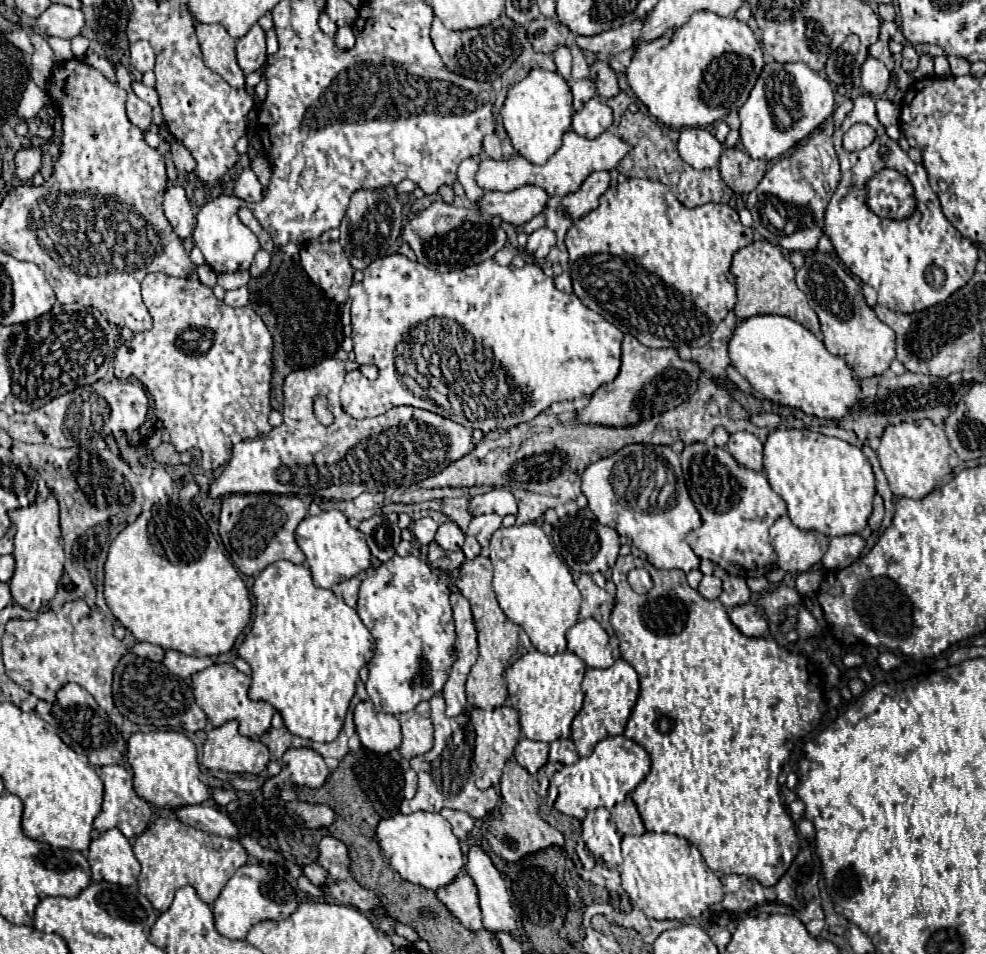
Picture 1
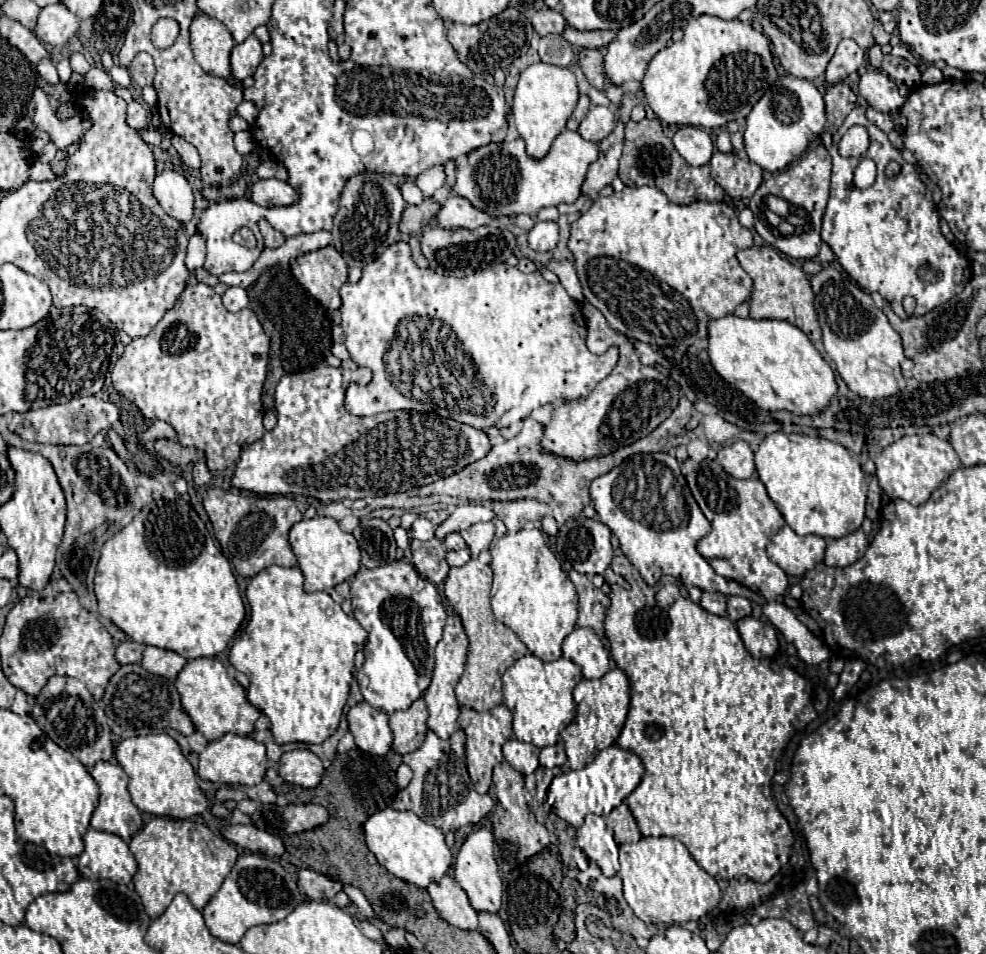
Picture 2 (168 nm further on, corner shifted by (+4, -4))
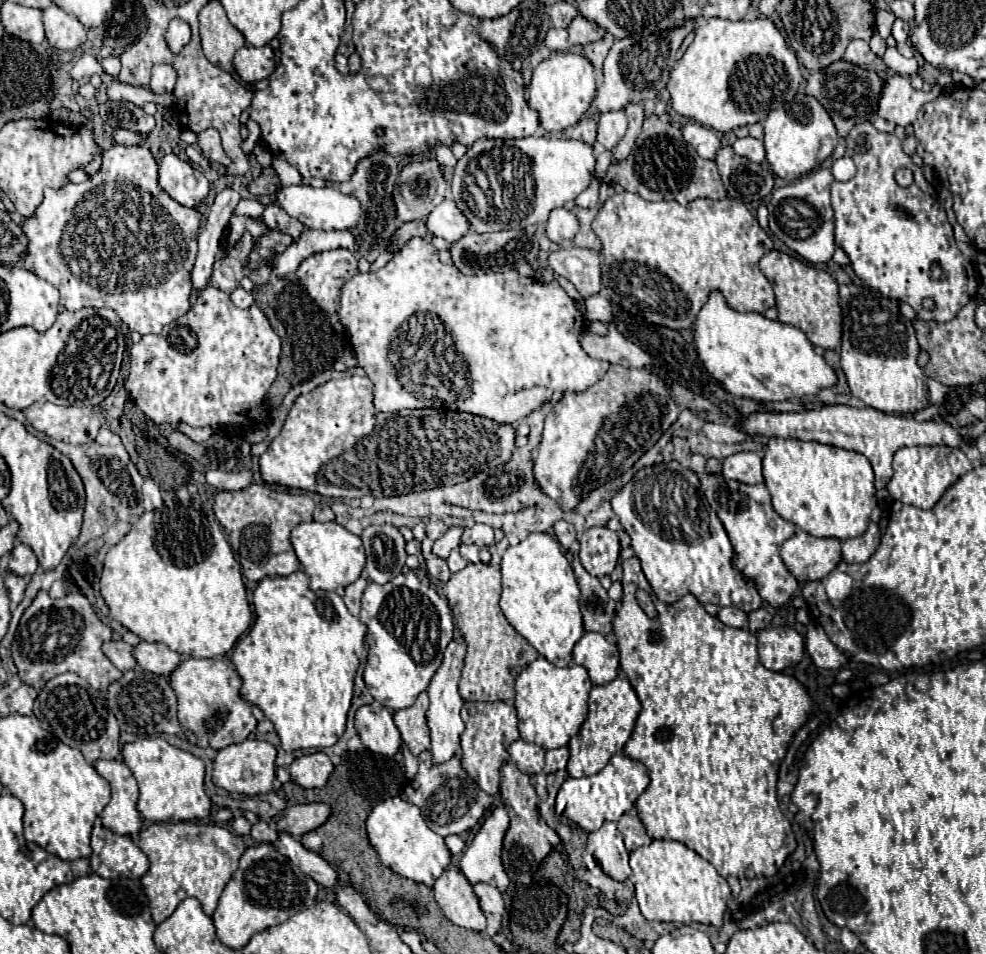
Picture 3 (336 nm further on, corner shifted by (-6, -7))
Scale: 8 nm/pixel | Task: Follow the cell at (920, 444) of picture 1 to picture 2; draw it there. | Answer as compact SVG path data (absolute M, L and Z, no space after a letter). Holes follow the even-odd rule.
M927 432L927 434L913 434L895 440L887 448L883 448L881 454L877 454L875 466L877 466L879 486L889 498L901 498L911 502L913 506L919 506L929 500L931 492L943 480L947 480L953 470L961 468L961 462L947 440Z

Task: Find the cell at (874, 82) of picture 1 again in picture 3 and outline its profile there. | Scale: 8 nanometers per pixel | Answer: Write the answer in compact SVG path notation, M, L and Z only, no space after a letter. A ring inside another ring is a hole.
M901 75L887 77L877 113L891 125L901 125L901 127L913 125L921 105L935 99L941 91L943 89L935 85L931 93L923 93L911 87L909 77L901 77Z

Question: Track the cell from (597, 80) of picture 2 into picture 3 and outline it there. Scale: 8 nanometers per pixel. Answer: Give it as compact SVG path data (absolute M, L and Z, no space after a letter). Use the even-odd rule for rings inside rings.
M605 33L603 39L599 39L599 41L595 41L595 43L583 45L585 57L593 63L593 67L595 67L599 73L601 73L601 67L603 67L603 59L607 57L607 53L609 53L613 41L615 41L615 37L613 37L611 33Z

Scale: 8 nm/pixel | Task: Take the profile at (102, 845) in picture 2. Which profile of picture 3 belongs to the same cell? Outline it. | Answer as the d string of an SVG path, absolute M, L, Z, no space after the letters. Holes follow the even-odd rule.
M97 819L91 833L91 869L101 877L139 879L149 869L149 859L129 835L115 835Z

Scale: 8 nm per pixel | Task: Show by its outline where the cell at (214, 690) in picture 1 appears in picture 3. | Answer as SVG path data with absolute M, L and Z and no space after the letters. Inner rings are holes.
M189 657L189 659L183 659L179 663L179 667L175 667L175 671L169 675L169 681L171 681L171 689L177 695L177 719L179 719L179 725L181 725L181 733L185 735L185 739L189 743L191 743L191 737L193 737L195 745L199 745L203 749L211 747L211 749L219 751L219 749L229 747L233 743L241 743L255 729L257 721L251 713L251 705L239 697L241 677L235 671L235 667L231 665L231 661L221 659L221 657L219 659L217 657L211 657L211 659Z

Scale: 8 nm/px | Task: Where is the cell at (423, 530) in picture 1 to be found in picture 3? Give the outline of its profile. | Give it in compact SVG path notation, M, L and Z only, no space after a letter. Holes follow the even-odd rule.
M429 521L427 523L427 537L429 539L439 539L439 537L443 537L443 533L447 531L447 527L445 527L445 523L443 521Z

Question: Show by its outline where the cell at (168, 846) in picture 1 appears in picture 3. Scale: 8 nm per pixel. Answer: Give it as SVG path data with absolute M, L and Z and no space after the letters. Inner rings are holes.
M189 821L149 825L139 833L139 847L151 863L149 871L141 877L141 885L149 899L155 923L165 921L187 897L195 897L203 911L213 915L219 895L237 869L239 857L245 851L243 839L225 827Z

